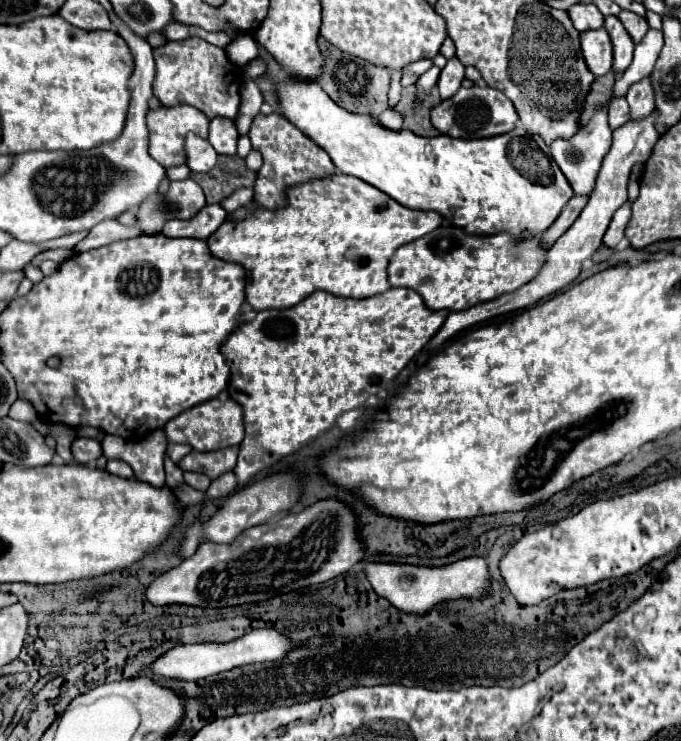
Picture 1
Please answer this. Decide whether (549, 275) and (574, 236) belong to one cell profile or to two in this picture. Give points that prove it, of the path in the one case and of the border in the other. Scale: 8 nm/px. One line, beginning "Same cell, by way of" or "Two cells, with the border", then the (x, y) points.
Same cell, by way of (559, 261)

